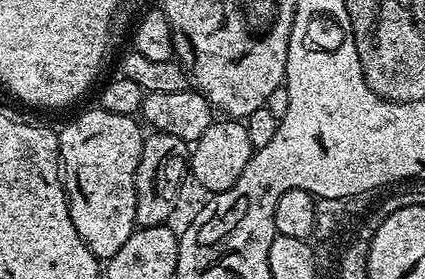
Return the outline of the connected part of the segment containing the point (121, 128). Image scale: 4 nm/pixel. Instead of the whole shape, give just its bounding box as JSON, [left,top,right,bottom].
[58,107,145,263]

